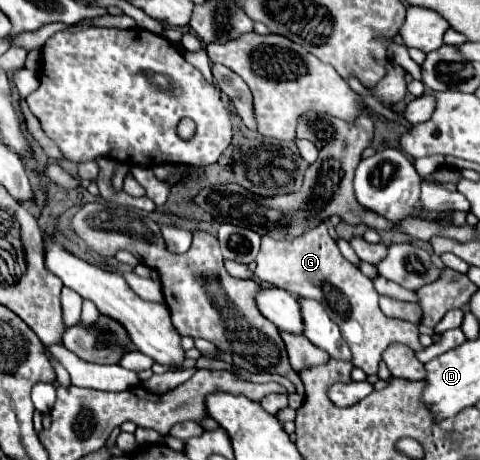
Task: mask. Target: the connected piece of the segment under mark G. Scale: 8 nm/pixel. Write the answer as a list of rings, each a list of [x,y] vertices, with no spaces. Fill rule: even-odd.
[[[323,222],[321,226],[315,226],[313,230],[307,230],[291,240],[275,240],[269,234],[261,236],[261,250],[255,262],[255,276],[261,282],[303,298],[313,298],[325,306],[329,318],[333,318],[333,322],[341,328],[341,334],[351,348],[353,366],[361,368],[365,374],[377,374],[381,354],[393,342],[401,342],[415,352],[423,350],[417,340],[417,324],[401,318],[389,318],[381,312],[379,294],[373,282],[339,252]]]

